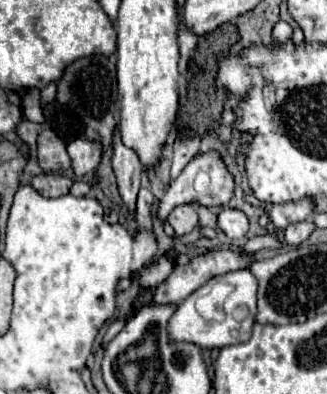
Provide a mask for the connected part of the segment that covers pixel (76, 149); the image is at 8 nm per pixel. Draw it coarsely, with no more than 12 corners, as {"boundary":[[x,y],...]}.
{"boundary":[[77,137],[67,151],[75,175],[83,177],[99,167],[103,145]]}

